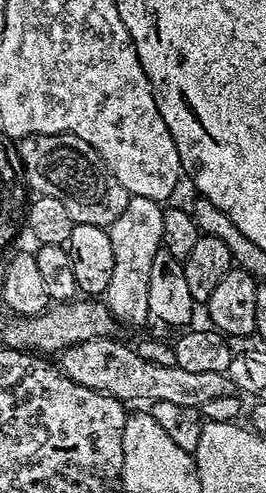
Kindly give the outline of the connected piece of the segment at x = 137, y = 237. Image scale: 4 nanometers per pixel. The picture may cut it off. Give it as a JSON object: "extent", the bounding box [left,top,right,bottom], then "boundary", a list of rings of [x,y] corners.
{"extent":[105,197,163,327],"boundary":[[[149,197],[128,198],[125,209],[117,221],[109,228],[113,241],[113,277],[109,277],[109,285],[105,292],[107,308],[115,318],[116,324],[127,327],[139,327],[148,322],[149,309],[149,273],[153,266],[153,257],[163,246],[161,221],[163,207],[154,203]]]}

